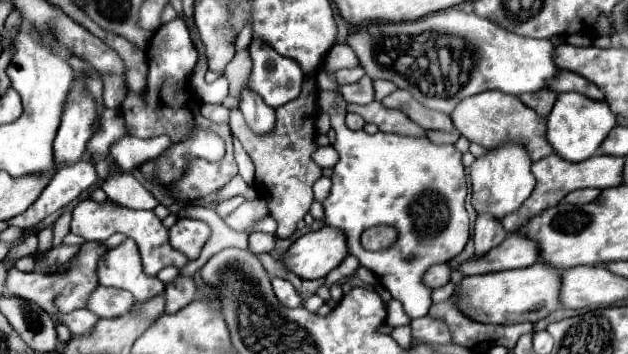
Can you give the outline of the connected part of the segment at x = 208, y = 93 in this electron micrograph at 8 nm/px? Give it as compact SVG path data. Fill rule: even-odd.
M199 57L197 67L191 75L191 87L193 91L201 97L203 103L223 103L223 99L227 97L227 89L229 89L229 81L225 77L219 77L213 83L207 83L203 77L208 71L208 64L205 58Z

